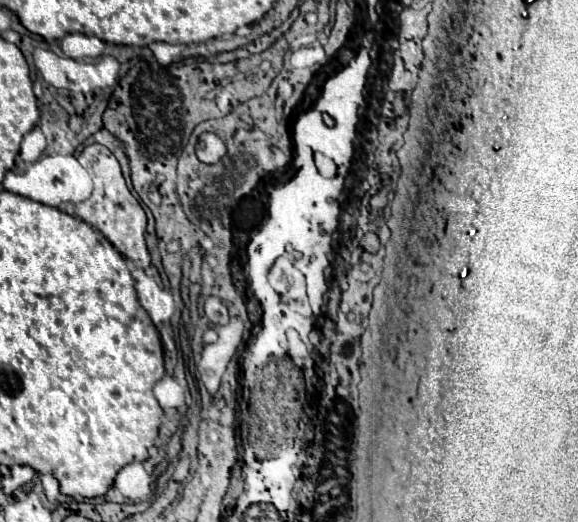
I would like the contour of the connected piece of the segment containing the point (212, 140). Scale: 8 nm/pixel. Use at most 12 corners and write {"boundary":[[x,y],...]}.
{"boundary":[[211,132],[199,136],[197,158],[215,164],[225,156],[225,142]]}

